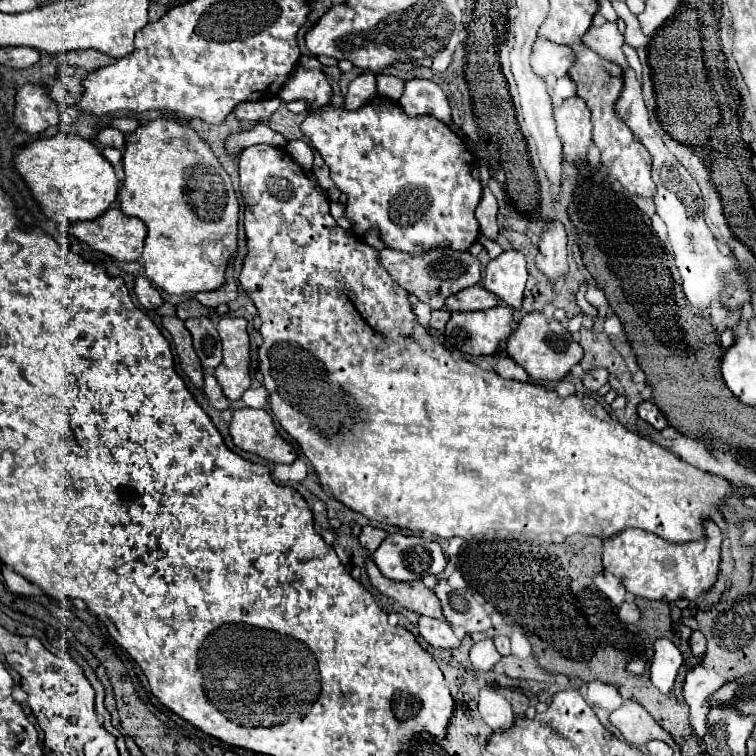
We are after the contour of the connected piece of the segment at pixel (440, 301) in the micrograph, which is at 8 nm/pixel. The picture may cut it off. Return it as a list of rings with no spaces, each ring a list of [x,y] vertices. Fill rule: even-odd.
[[[383,248],[379,254],[381,254],[381,264],[385,266],[385,270],[389,268],[391,278],[395,278],[399,286],[415,294],[421,302],[429,304],[433,310],[441,310],[451,294],[457,294],[459,290],[469,288],[481,280],[481,264],[469,252],[437,248],[425,252],[423,256],[411,256],[393,248]]]

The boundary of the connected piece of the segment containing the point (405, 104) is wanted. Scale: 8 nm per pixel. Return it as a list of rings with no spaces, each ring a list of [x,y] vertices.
[[[409,80],[399,104],[409,116],[433,116],[443,124],[451,124],[449,100],[431,80]]]

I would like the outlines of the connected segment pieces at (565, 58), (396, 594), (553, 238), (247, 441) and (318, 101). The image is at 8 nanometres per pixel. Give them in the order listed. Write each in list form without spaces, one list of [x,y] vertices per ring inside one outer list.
[[[537,38],[533,44],[533,54],[531,54],[531,66],[539,76],[547,76],[547,74],[555,74],[559,76],[567,76],[569,68],[575,62],[575,52],[571,50],[571,46],[565,44],[555,44],[549,40],[541,40]]]
[[[373,560],[367,562],[367,574],[369,574],[369,580],[371,580],[375,590],[385,594],[387,598],[393,598],[395,602],[399,602],[407,610],[413,610],[413,612],[423,614],[423,616],[445,620],[445,616],[441,612],[439,598],[435,596],[433,590],[425,588],[423,582],[401,582],[401,584],[399,582],[389,582],[389,578],[385,578],[377,570]]]
[[[561,222],[547,230],[539,242],[539,254],[535,256],[535,266],[545,274],[547,282],[555,282],[567,274],[567,236]]]
[[[241,408],[233,412],[229,434],[237,448],[257,454],[269,462],[291,464],[297,454],[293,446],[275,430],[267,410]]]
[[[297,66],[281,88],[279,98],[285,102],[303,98],[307,100],[307,104],[321,108],[325,102],[331,100],[331,88],[321,70],[307,70],[303,66]]]

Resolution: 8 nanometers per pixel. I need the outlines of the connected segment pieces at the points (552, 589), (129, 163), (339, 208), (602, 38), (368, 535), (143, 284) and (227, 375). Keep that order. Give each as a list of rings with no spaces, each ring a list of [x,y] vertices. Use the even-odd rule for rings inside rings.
[[[571,536],[563,544],[547,544],[541,540],[491,540],[473,542],[459,554],[459,568],[469,586],[483,594],[485,602],[493,606],[507,622],[511,622],[527,636],[533,646],[537,664],[551,674],[565,674],[583,682],[605,682],[617,686],[623,698],[641,698],[641,706],[653,714],[653,718],[677,740],[693,734],[689,724],[689,706],[683,700],[685,674],[699,664],[699,658],[691,654],[687,642],[679,640],[669,616],[669,602],[645,600],[641,606],[641,620],[637,624],[625,624],[617,616],[617,608],[593,586],[593,576],[603,570],[601,564],[601,538],[595,536]],[[657,638],[669,638],[679,646],[683,654],[683,666],[675,686],[663,694],[649,680],[649,672],[631,674],[627,662],[635,654],[647,656],[647,668],[653,660],[653,644]]]
[[[157,118],[141,124],[125,140],[125,180],[119,208],[145,222],[145,274],[167,294],[217,290],[225,266],[237,250],[239,204],[231,176],[217,162],[211,146],[199,134],[175,120]]]
[[[331,202],[331,216],[337,220],[337,224],[345,230],[351,230],[351,222],[345,220],[345,204],[337,204],[337,202]]]
[[[603,24],[603,26],[591,26],[582,39],[583,43],[594,50],[601,58],[607,58],[609,62],[617,64],[623,72],[629,68],[625,56],[621,54],[623,36],[617,30],[617,24]]]
[[[363,526],[361,534],[359,534],[359,542],[361,542],[361,546],[363,546],[365,550],[375,552],[377,546],[385,540],[385,536],[387,536],[387,532],[381,530],[381,528],[375,528],[375,526]]]
[[[137,278],[137,280],[135,280],[135,294],[137,294],[139,302],[141,302],[147,310],[153,310],[153,308],[157,308],[157,306],[163,304],[159,292],[151,286],[151,282],[149,282],[147,278]]]
[[[223,316],[217,320],[217,332],[223,344],[223,360],[215,368],[215,378],[223,394],[235,402],[249,388],[249,336],[247,320]]]

